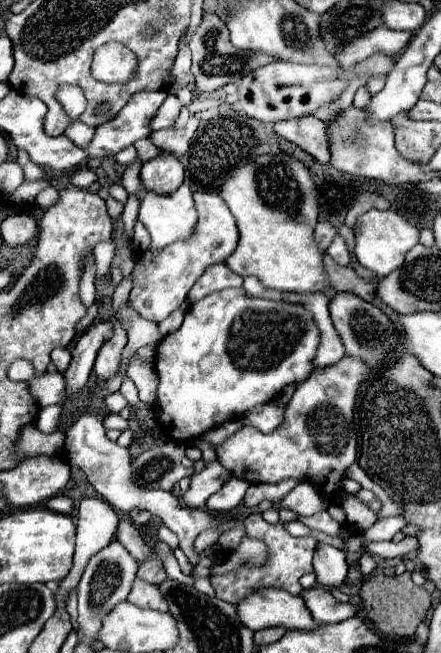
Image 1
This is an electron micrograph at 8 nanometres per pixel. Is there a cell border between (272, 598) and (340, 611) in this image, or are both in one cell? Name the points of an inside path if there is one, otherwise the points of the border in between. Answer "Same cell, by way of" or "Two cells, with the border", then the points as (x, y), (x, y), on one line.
Two cells, with the border (300, 596), (304, 600), (304, 603), (306, 604), (308, 611), (310, 611), (312, 617), (314, 618), (314, 621), (316, 621), (317, 624)

